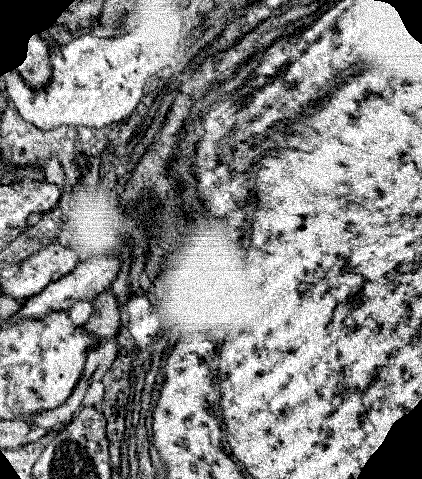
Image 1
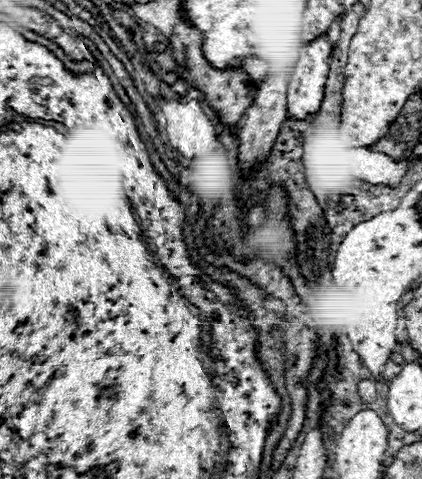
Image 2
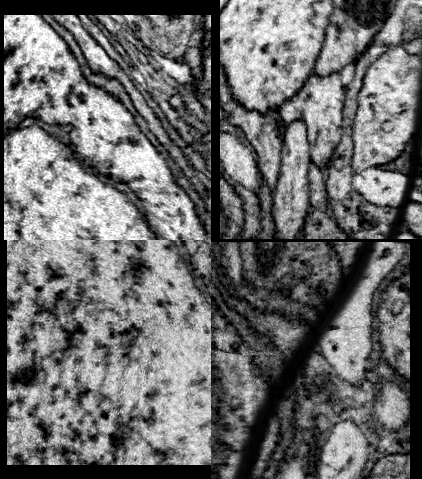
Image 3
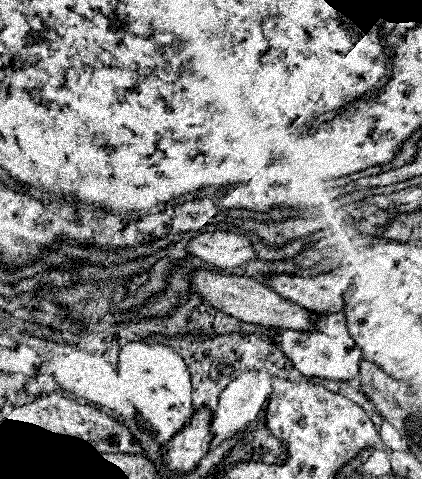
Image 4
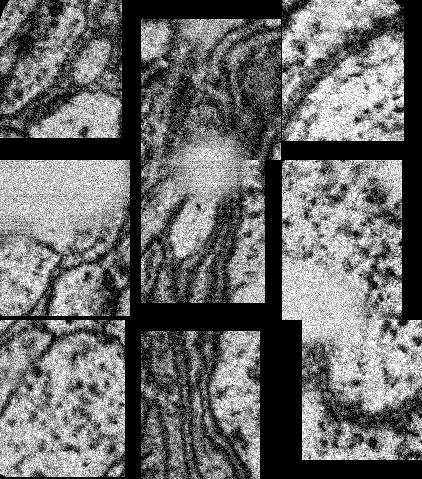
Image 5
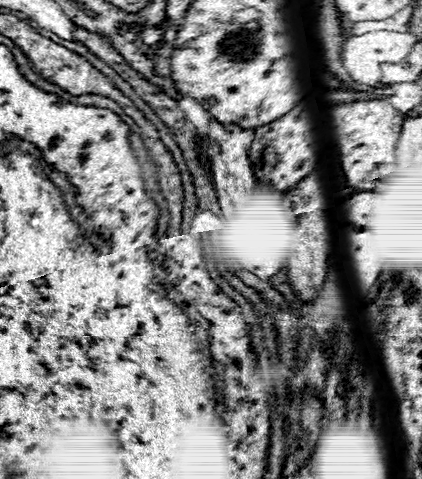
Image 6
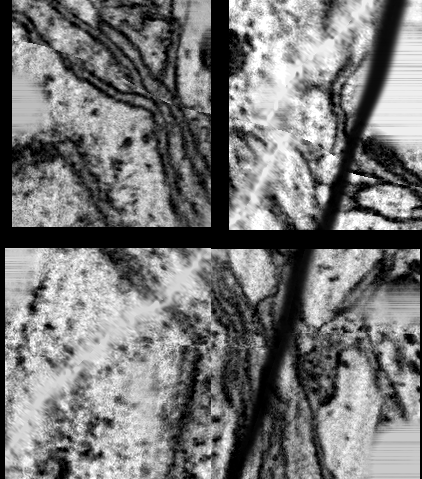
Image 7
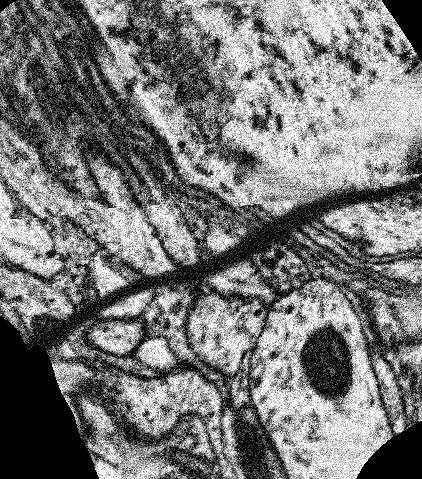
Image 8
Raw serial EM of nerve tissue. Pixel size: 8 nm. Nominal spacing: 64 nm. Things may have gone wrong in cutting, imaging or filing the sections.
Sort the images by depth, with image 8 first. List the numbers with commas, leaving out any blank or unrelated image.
8, 7, 6, 5, 4, 3, 2, 1

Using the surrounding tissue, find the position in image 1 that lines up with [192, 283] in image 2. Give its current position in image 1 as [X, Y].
[240, 207]

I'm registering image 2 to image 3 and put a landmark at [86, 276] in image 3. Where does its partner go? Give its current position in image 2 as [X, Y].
[79, 317]

